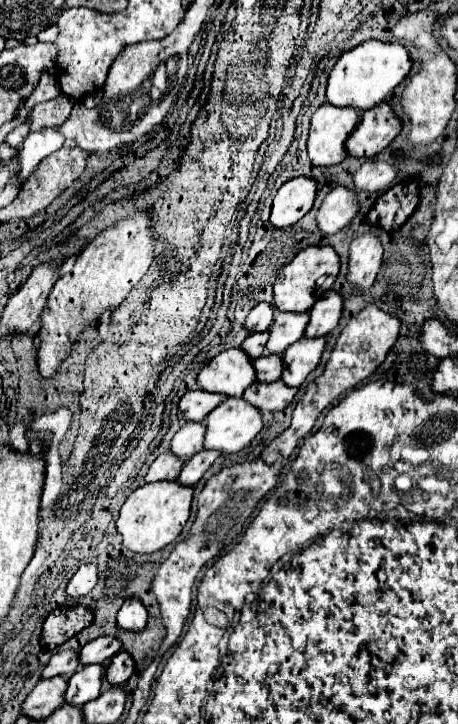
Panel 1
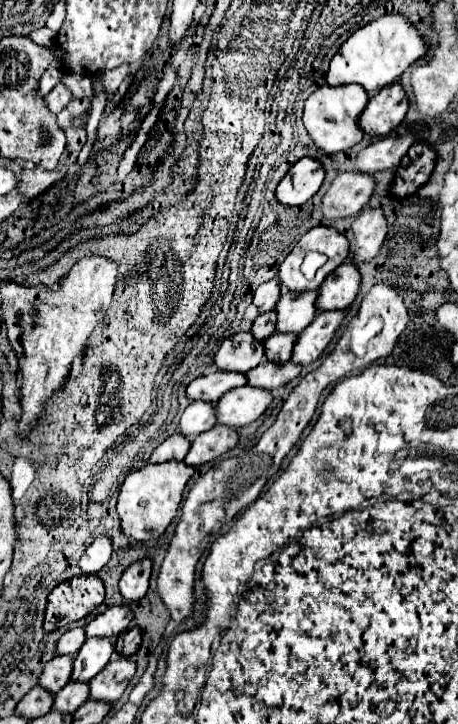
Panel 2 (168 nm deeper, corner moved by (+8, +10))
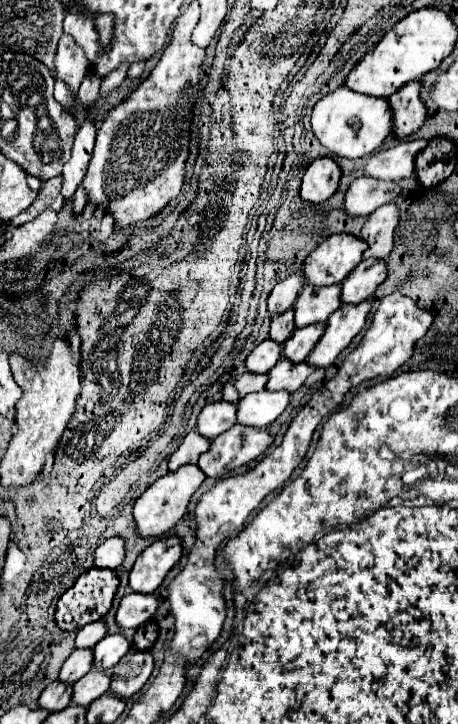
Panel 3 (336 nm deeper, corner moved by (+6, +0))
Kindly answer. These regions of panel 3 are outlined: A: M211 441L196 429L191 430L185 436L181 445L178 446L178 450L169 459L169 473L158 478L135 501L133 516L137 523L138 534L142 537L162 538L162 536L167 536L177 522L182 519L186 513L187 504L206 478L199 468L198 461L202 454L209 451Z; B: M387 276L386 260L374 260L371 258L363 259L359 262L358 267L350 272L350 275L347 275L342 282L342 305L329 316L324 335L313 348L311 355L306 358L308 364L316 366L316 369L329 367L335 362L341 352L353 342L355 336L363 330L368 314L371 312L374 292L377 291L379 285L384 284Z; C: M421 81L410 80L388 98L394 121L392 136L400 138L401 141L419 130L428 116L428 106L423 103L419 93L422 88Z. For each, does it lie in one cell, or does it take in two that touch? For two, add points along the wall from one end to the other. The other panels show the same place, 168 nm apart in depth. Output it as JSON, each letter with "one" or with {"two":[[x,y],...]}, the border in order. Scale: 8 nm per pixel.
{"A":{"two":[[197,465],[192,463],[185,464],[174,471],[169,471]]},"B":{"two":[[371,299],[363,299],[358,303],[342,303]]},"C":"one"}

